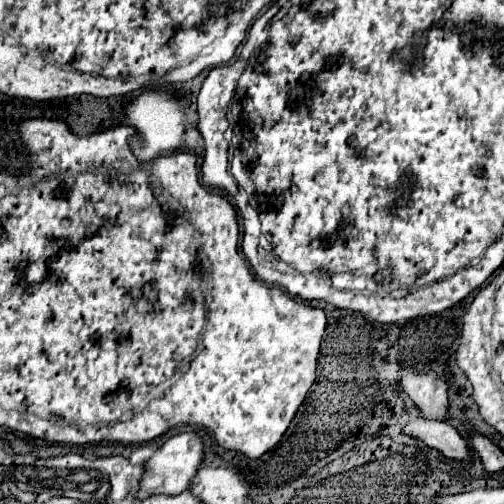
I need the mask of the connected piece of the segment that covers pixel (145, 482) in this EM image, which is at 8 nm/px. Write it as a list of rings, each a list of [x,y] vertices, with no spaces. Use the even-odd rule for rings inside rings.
[[[194,432],[188,434],[176,434],[172,438],[168,438],[154,454],[152,458],[148,458],[144,462],[144,474],[140,478],[140,492],[136,494],[138,500],[144,500],[152,494],[180,494],[184,490],[188,490],[190,480],[194,478],[194,474],[198,472],[202,462],[202,440],[200,436],[196,436]]]

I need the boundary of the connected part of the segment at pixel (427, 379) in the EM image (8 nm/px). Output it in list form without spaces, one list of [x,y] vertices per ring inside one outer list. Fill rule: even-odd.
[[[434,372],[428,374],[404,374],[400,382],[402,390],[416,404],[418,412],[426,416],[426,420],[448,422],[448,396],[446,382],[440,380]]]

